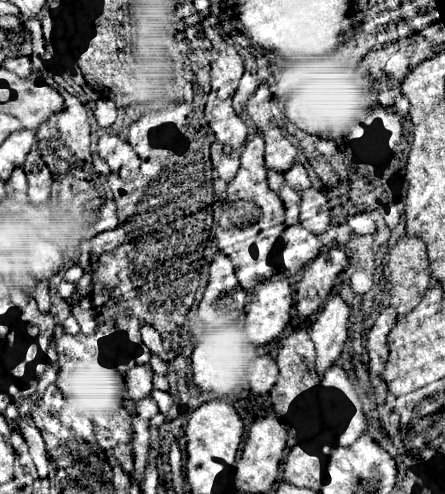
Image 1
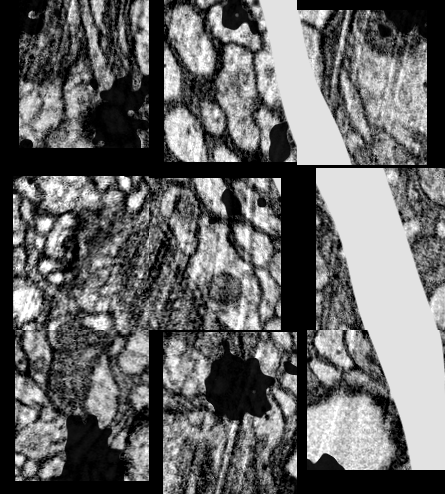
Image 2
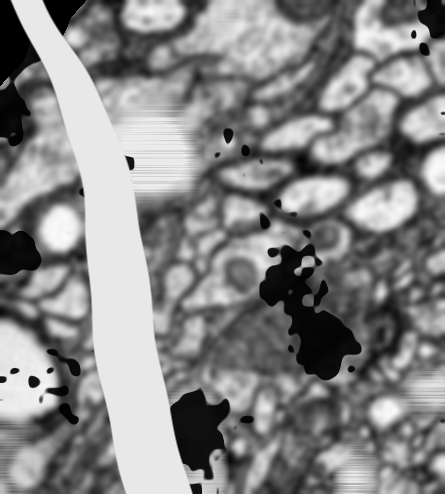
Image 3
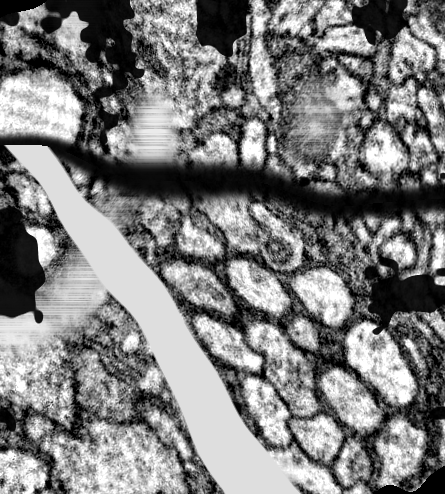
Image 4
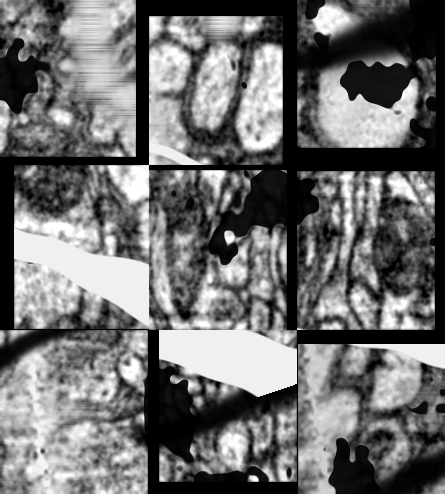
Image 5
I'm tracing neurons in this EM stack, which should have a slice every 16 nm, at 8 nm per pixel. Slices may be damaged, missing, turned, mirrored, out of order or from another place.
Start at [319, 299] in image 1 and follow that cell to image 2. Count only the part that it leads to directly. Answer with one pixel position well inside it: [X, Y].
[252, 206]

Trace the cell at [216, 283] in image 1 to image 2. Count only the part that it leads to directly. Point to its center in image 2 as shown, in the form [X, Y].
[181, 207]

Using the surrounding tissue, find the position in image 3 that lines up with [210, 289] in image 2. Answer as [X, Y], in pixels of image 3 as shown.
[250, 285]

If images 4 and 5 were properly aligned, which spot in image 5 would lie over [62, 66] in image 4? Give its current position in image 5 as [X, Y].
[416, 142]

